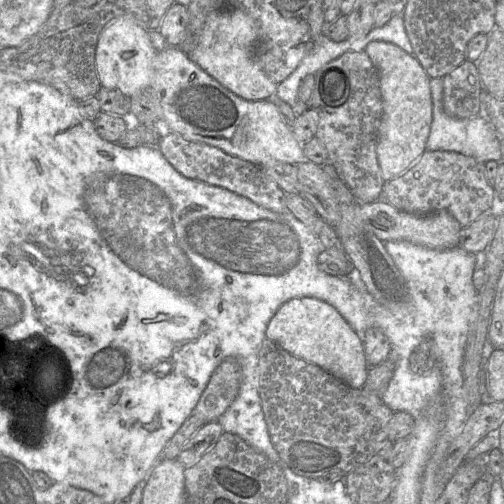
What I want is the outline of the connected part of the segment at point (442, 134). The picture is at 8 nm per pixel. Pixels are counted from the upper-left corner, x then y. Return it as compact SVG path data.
M431 78L430 90L433 106L433 118L430 134L426 143L426 150L454 151L466 156L471 156L477 161L483 163L490 160L497 162L503 161L500 148L500 139L491 123L486 118L481 115L468 119L456 119L449 116L443 108L442 78Z

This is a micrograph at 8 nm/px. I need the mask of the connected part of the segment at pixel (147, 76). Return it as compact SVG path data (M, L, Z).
M133 15L112 19L103 28L96 45L96 66L101 86L118 90L127 97L149 88L157 52L148 30Z

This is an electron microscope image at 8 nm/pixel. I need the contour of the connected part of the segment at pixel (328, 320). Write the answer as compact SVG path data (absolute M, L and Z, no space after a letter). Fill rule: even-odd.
M293 298L279 307L270 319L266 338L291 355L316 364L354 389L362 388L369 366L360 335L330 304L313 298Z

